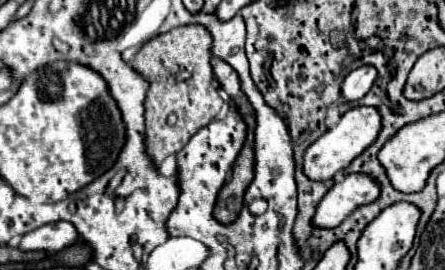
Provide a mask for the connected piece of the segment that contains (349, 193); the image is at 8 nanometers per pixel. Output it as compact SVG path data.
M350 173L344 181L334 183L334 187L320 201L314 225L316 227L336 227L360 205L370 205L380 197L380 183L368 173Z

